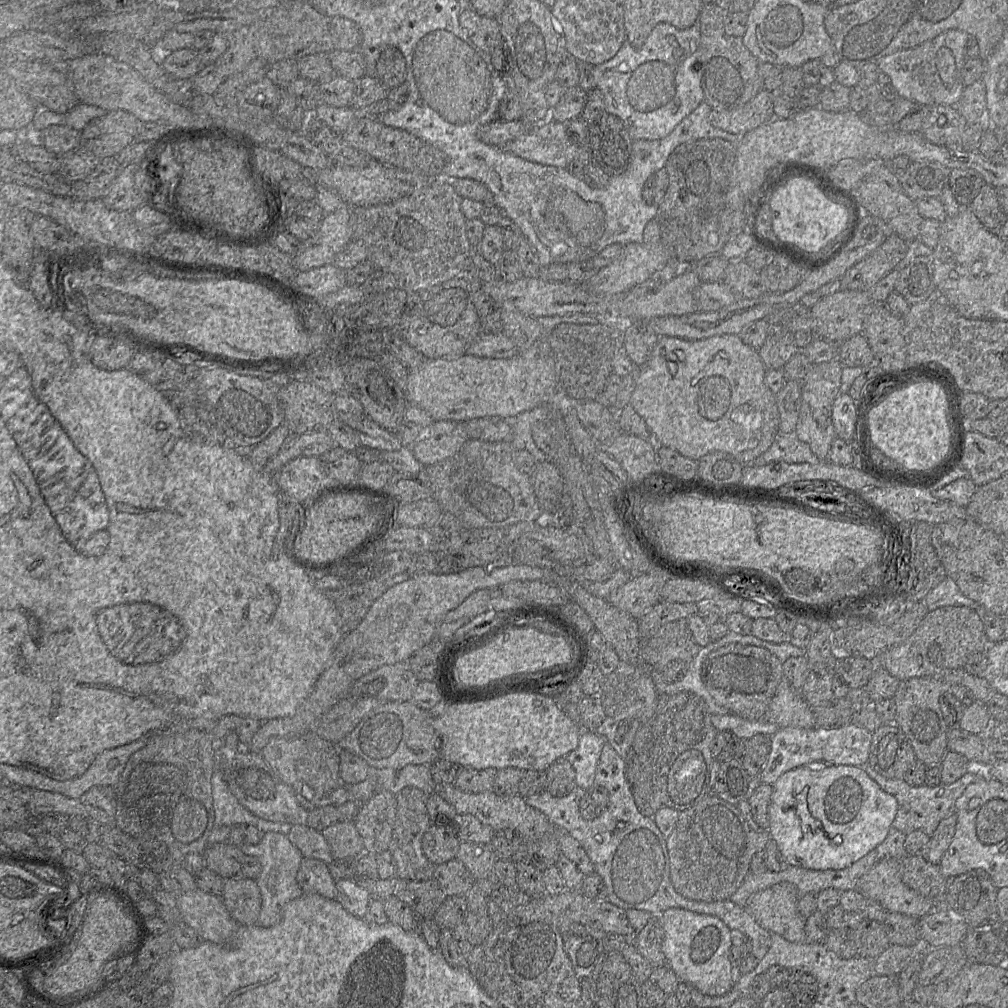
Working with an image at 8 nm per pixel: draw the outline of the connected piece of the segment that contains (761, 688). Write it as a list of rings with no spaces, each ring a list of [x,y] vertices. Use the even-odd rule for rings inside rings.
[[[729,644],[711,652],[702,665],[701,681],[715,702],[728,713],[761,720],[784,679],[783,663],[765,648]]]

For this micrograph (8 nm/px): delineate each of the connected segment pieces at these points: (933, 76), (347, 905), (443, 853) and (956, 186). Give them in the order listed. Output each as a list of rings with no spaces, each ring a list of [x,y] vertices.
[[[948,30],[915,48],[897,51],[880,59],[880,72],[891,79],[898,97],[918,102],[927,107],[937,105],[957,106],[965,85],[962,68],[967,60],[968,34],[962,30]]]
[[[353,878],[335,882],[336,900],[351,915],[363,918],[371,901],[370,889],[359,886]]]
[[[453,821],[441,825],[431,823],[422,837],[422,850],[437,866],[456,858],[460,843]]]
[[[951,169],[949,188],[961,207],[970,207],[985,185],[983,177],[973,169]]]

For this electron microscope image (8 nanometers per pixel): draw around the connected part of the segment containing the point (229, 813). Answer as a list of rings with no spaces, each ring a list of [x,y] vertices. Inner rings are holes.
[[[217,769],[212,775],[211,785],[215,826],[253,825],[258,828],[256,824],[260,817],[238,802]]]

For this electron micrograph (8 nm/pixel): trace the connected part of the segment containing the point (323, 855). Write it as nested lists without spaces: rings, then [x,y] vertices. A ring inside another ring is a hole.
[[[295,824],[291,827],[287,836],[304,858],[317,859],[326,864],[333,862],[334,858],[330,847],[321,831],[306,824]]]

